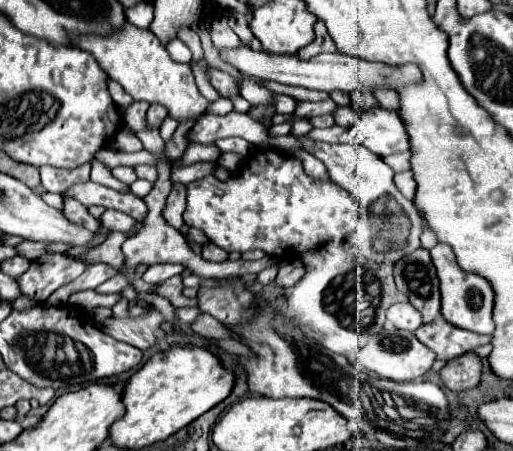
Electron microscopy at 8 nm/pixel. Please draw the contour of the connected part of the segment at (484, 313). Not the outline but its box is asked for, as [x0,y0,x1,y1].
[430,244,494,334]

